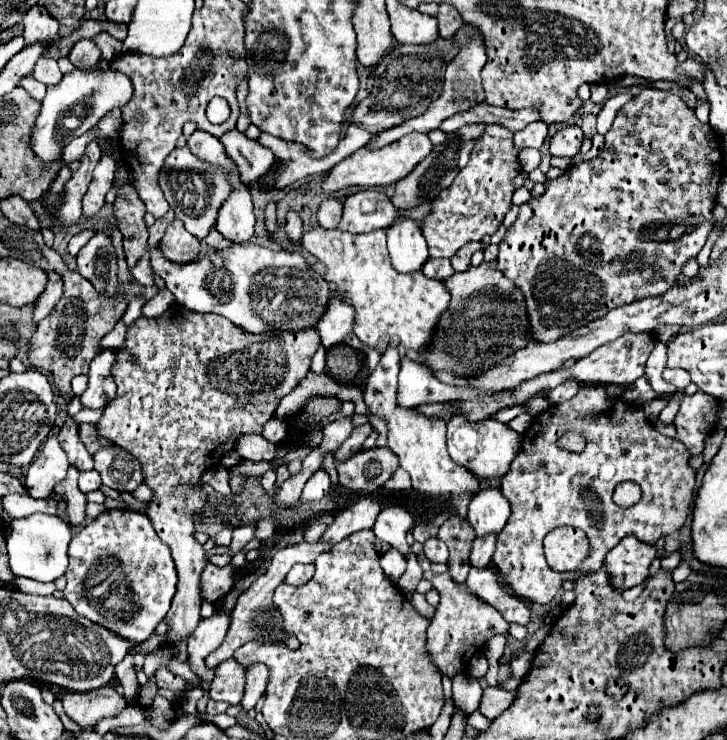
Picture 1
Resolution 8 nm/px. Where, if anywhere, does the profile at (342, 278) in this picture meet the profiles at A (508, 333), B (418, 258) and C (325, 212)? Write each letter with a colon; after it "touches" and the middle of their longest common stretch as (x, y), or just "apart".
A: touches (438, 316)
B: touches (391, 261)
C: touches (325, 227)

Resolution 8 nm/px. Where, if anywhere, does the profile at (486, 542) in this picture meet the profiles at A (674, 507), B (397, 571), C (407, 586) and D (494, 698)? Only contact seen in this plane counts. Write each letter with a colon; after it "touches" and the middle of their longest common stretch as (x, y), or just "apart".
A: touches (494, 550)
B: apart
C: apart
D: apart

